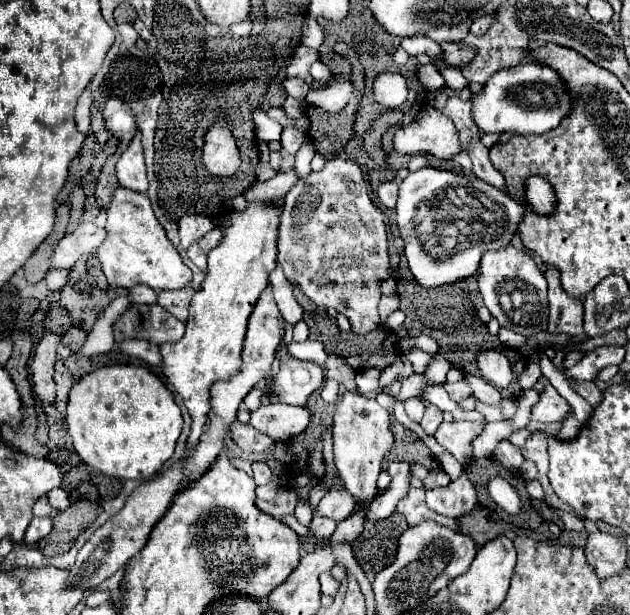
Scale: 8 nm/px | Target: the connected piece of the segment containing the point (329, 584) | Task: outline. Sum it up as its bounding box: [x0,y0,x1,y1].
[319,573,339,595]

